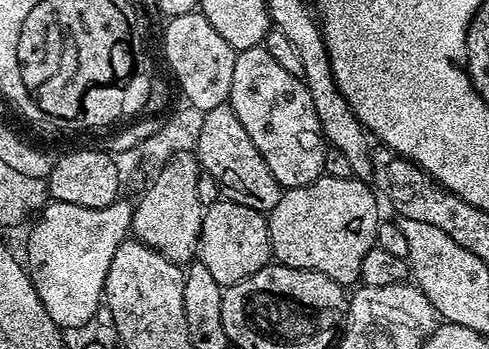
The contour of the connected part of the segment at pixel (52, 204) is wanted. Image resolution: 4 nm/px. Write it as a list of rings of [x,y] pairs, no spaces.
[[[117,199],[105,209],[83,209],[74,203],[49,200],[31,222],[26,268],[42,307],[46,307],[46,315],[54,319],[61,331],[80,329],[95,319],[99,309],[101,312],[110,259],[114,259],[114,251],[133,232],[134,205],[131,200],[124,200]]]

